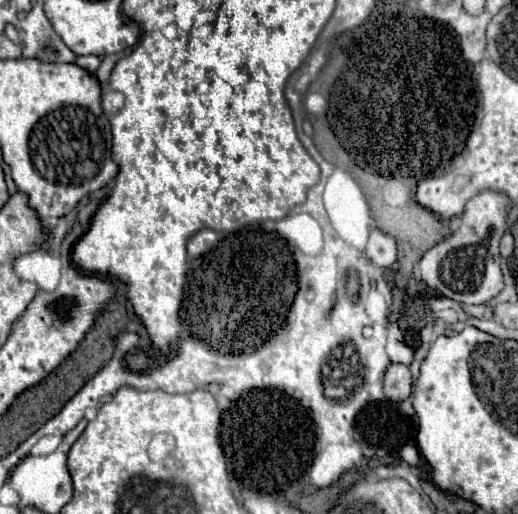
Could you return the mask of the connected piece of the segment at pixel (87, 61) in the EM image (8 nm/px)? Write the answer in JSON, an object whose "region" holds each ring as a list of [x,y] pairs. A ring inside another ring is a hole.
{"region":[[[87,55],[87,56],[78,56],[75,62],[80,67],[83,67],[87,71],[94,73],[98,69],[101,60],[99,57],[95,55]]]}

